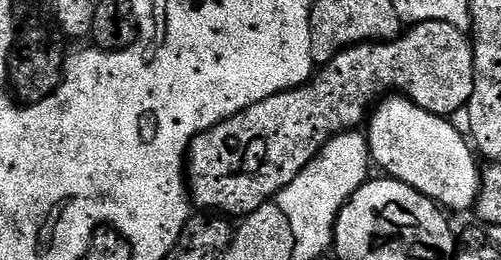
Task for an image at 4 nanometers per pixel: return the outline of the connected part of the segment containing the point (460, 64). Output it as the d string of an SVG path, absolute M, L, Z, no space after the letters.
M444 21L413 24L397 39L384 43L357 43L354 47L346 47L325 64L305 87L294 87L291 91L268 97L236 113L231 119L217 123L190 142L186 174L193 206L226 217L248 216L292 185L314 156L320 154L327 141L344 131L361 128L380 97L387 93L401 93L433 115L454 117L469 103L473 88L474 44L471 36Z

